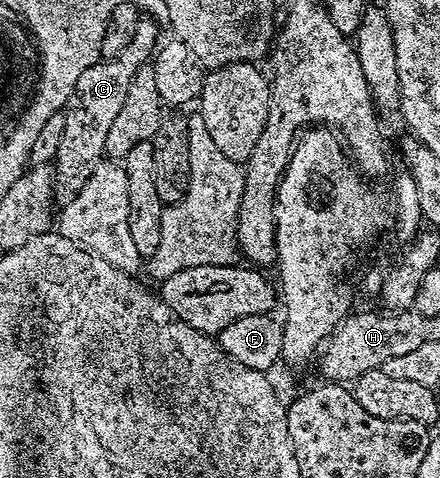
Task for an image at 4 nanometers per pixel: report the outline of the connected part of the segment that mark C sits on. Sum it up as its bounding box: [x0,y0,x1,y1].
[54,17,161,204]

